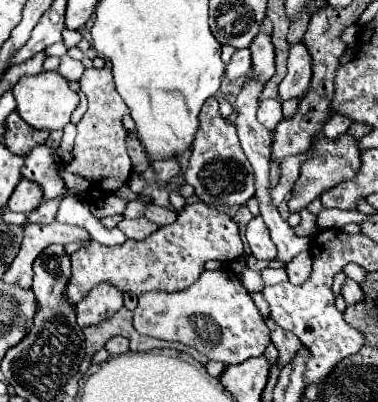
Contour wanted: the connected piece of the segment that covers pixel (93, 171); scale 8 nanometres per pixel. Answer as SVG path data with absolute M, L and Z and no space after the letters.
M89 67L85 69L79 83L81 91L87 95L89 107L77 127L73 161L61 165L59 175L73 193L87 201L93 201L95 197L105 197L111 189L125 185L131 175L131 159L127 155L125 129L121 123L123 115L127 115L127 105L119 97L109 69Z

